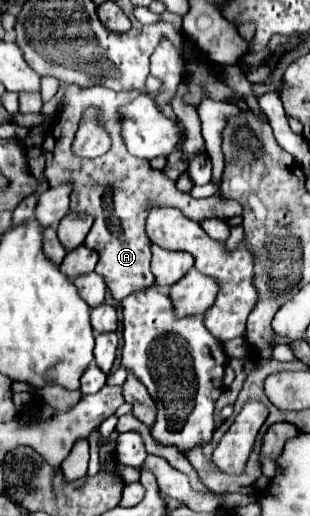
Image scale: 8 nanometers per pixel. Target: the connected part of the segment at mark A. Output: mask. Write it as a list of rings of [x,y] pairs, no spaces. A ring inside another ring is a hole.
[[[69,85],[65,93],[65,105],[57,113],[57,123],[49,131],[53,135],[51,145],[45,147],[45,177],[51,187],[57,187],[61,183],[71,183],[73,193],[71,193],[71,207],[69,213],[75,215],[91,215],[95,217],[95,223],[85,239],[85,245],[93,251],[97,251],[99,261],[95,271],[105,279],[107,287],[111,289],[111,295],[115,301],[121,301],[123,297],[131,295],[137,289],[153,285],[153,273],[149,269],[151,263],[151,241],[145,235],[145,217],[149,215],[149,209],[157,207],[177,207],[185,209],[185,215],[193,221],[205,221],[205,219],[231,219],[241,215],[241,205],[233,199],[221,199],[219,195],[211,195],[205,199],[193,199],[189,193],[181,193],[175,187],[175,181],[165,177],[161,171],[155,171],[149,167],[147,161],[137,159],[127,153],[121,135],[117,129],[117,109],[119,105],[131,101],[137,93],[117,93],[117,91],[107,91],[101,85],[93,87],[77,87]],[[91,107],[97,107],[101,111],[101,125],[107,129],[111,137],[111,149],[109,153],[87,159],[87,157],[77,157],[71,151],[71,143],[75,137],[75,131],[79,127],[79,121],[83,113]]]

